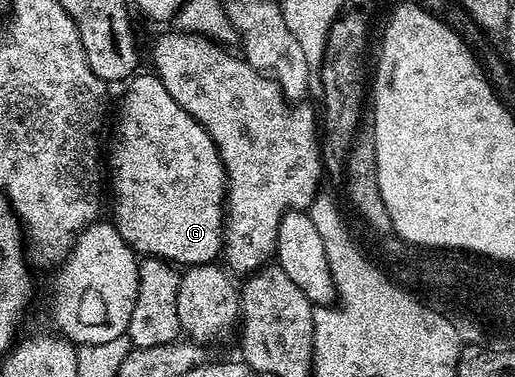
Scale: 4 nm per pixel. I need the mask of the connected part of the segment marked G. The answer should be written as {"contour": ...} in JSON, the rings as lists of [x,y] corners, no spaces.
{"contour":[[[134,73],[124,87],[113,143],[107,146],[107,174],[113,177],[113,227],[138,255],[162,258],[181,268],[213,262],[223,250],[225,224],[227,183],[221,157],[204,128],[171,100],[171,92],[163,88],[156,73],[141,73]]]}

